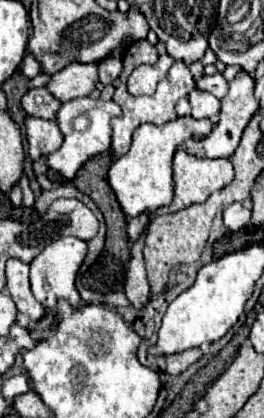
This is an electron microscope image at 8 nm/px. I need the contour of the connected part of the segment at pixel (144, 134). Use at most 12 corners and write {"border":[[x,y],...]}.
{"border":[[212,120],[138,126],[108,170],[122,212],[168,206],[172,156]]}

